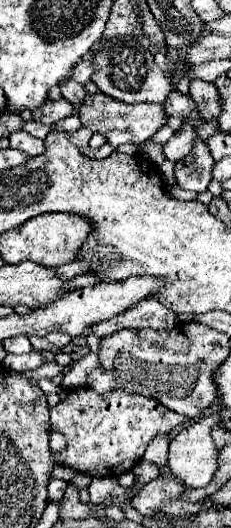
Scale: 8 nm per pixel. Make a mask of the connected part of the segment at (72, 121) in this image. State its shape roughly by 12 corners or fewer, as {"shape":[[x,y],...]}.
{"shape":[[77,114],[59,122],[61,132],[73,132],[81,128]]}

